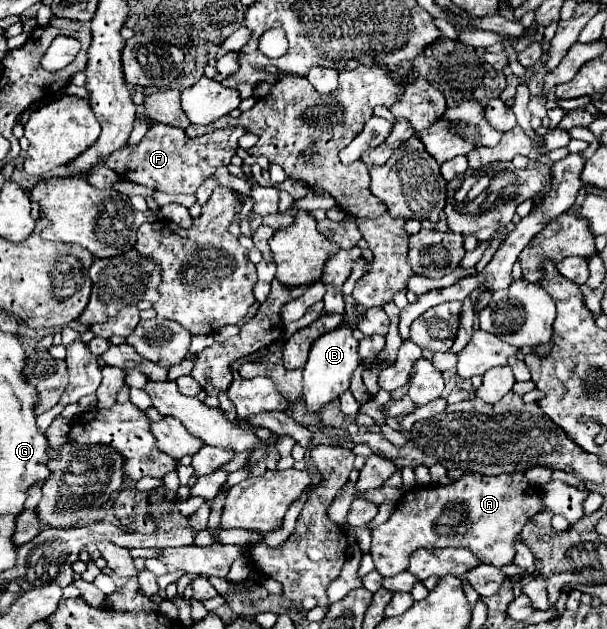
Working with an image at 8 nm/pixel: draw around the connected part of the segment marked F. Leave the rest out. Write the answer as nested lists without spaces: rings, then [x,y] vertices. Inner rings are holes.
[[[154,123],[138,145],[124,145],[114,155],[110,153],[100,163],[118,173],[121,179],[128,179],[150,189],[166,193],[196,193],[200,183],[214,175],[216,167],[228,165],[238,149],[238,139],[244,135],[242,127],[216,129],[202,137],[188,137],[184,129]]]

